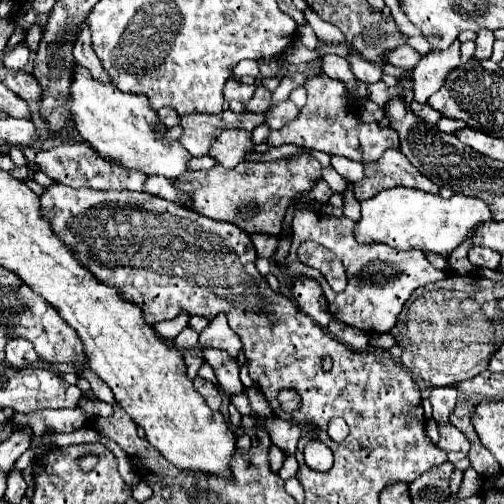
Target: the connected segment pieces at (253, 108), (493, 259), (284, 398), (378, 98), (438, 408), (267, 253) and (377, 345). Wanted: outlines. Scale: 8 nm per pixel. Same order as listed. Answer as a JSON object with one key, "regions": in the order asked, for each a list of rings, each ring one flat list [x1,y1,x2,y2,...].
{"regions":[[[259,84,253,96,253,102,245,104,245,112,265,112,269,110,269,106,271,106,271,92,263,84]],[[471,246,467,258,477,268,481,268,481,266,485,266,485,268,497,268,499,260,501,260,501,254,493,254,493,250,485,250,483,246]],[[287,388,287,390,279,392,279,404,281,404,281,408,285,412,295,412,301,406,301,398,299,398,297,392,293,392,293,390]],[[401,78,395,86,387,86,383,80,379,80,375,84,369,84,369,100,375,104,387,104,393,96,405,96,407,90,413,90,411,78]],[[443,386,443,388,433,388,431,390,431,406,433,406,433,418,441,424,449,422,449,416,455,408,455,398,457,398,457,390,453,386]],[[253,234,251,240,257,250,257,256,263,256,263,258,271,258,277,250,277,244,279,244,277,236,269,236,269,234]],[[373,334,371,336,371,346,375,350,389,350,391,346,395,346,395,338,391,334]]]}

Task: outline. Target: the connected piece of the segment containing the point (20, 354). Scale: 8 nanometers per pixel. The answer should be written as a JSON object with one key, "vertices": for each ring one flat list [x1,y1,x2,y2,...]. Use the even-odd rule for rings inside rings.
{"vertices":[[15,338,13,342,9,342,5,352,7,352,7,364,13,366,15,370,29,368,31,364,37,362,37,354,33,350,33,344,25,342,23,338]]}

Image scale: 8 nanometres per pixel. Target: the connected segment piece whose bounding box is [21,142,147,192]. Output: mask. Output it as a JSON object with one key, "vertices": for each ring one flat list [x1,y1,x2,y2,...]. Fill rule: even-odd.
{"vertices":[[81,142,79,146,75,144,63,144,51,150,39,150,39,148,29,148,29,146,21,146,21,152,25,154,25,158,33,164,39,166,41,172,45,172,47,176,51,176,53,180,71,186,71,188,93,188,93,190,137,190,137,192,145,192,145,174,137,174,135,170,117,170,117,166,113,166,111,162,101,160,99,154,95,154,95,150,91,146,85,146,85,142]]}

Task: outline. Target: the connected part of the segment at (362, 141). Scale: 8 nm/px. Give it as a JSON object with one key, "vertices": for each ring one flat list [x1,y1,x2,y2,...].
{"vertices":[[317,74,313,78,307,78,303,86,307,90,307,104,301,108,295,120,287,122,281,130,273,130,269,134,269,146,297,144,301,148,345,156,361,164,375,162,383,156,385,150,399,148,399,134,391,126,383,128,379,126,379,122,363,122,359,118,359,112,349,108,351,92,347,90,345,82,329,78,327,74]]}

